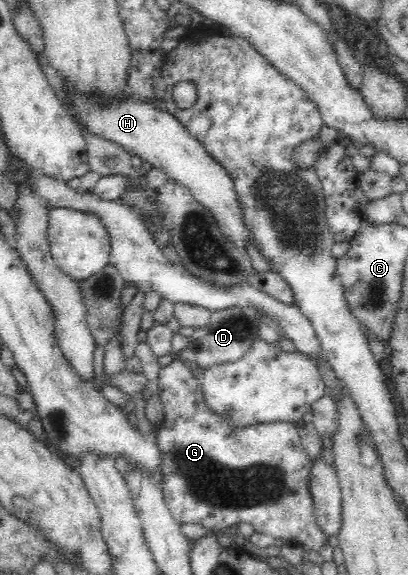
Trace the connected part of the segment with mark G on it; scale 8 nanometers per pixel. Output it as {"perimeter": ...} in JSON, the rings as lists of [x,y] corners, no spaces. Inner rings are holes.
{"perimeter":[[[182,358],[174,359],[169,365],[160,368],[159,378],[157,380],[157,394],[161,398],[161,403],[163,403],[163,420],[155,425],[154,430],[157,433],[157,438],[154,441],[156,442],[156,448],[160,452],[161,457],[160,472],[163,473],[162,493],[168,509],[172,512],[172,517],[179,525],[189,524],[191,522],[191,524],[201,524],[206,529],[221,531],[232,527],[233,524],[241,524],[245,528],[247,527],[250,532],[264,533],[273,539],[282,539],[283,542],[295,540],[297,544],[301,544],[304,551],[318,552],[321,547],[329,544],[329,538],[321,531],[321,528],[316,523],[316,516],[313,510],[313,497],[311,497],[311,491],[309,490],[309,479],[311,479],[314,462],[307,455],[307,451],[300,440],[299,429],[294,423],[272,421],[269,423],[253,424],[243,429],[231,429],[227,425],[227,421],[221,419],[221,416],[217,416],[207,409],[200,379],[193,376],[187,361],[184,361]]]}

